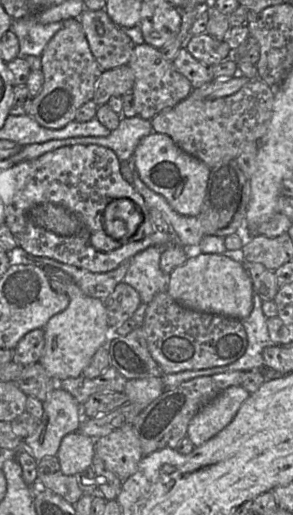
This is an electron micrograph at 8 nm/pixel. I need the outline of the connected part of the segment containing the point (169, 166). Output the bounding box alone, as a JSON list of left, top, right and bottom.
[132,131,210,215]

